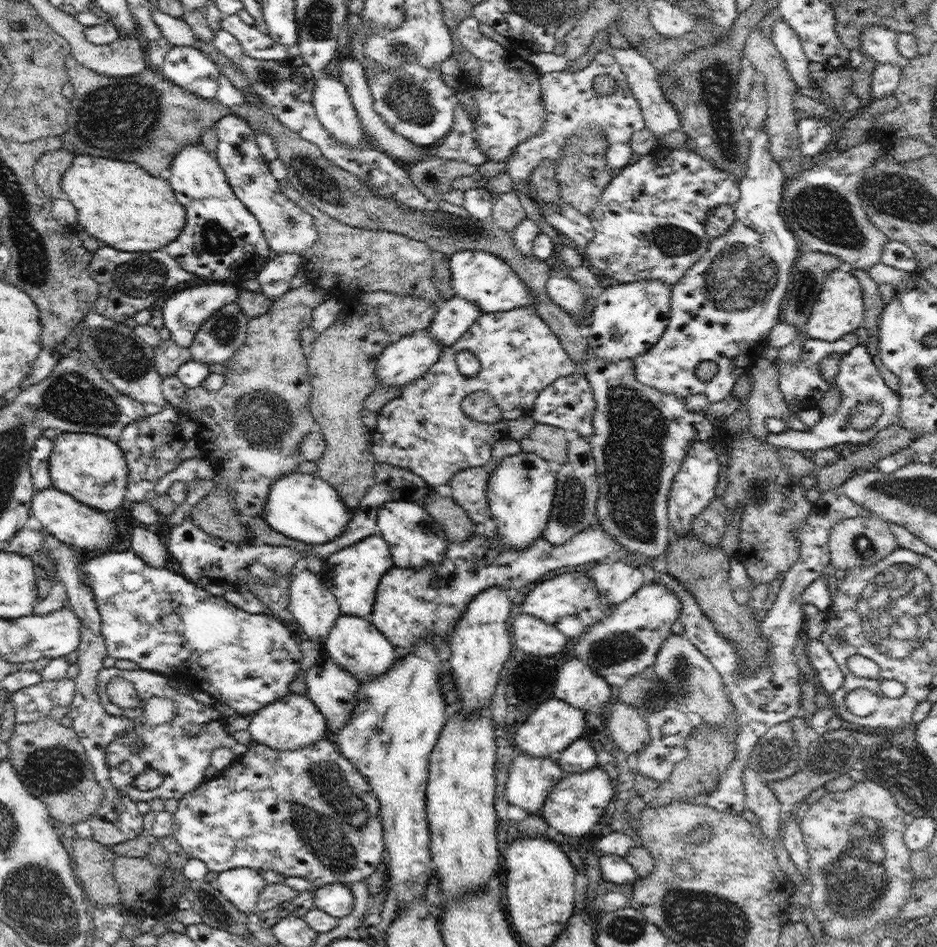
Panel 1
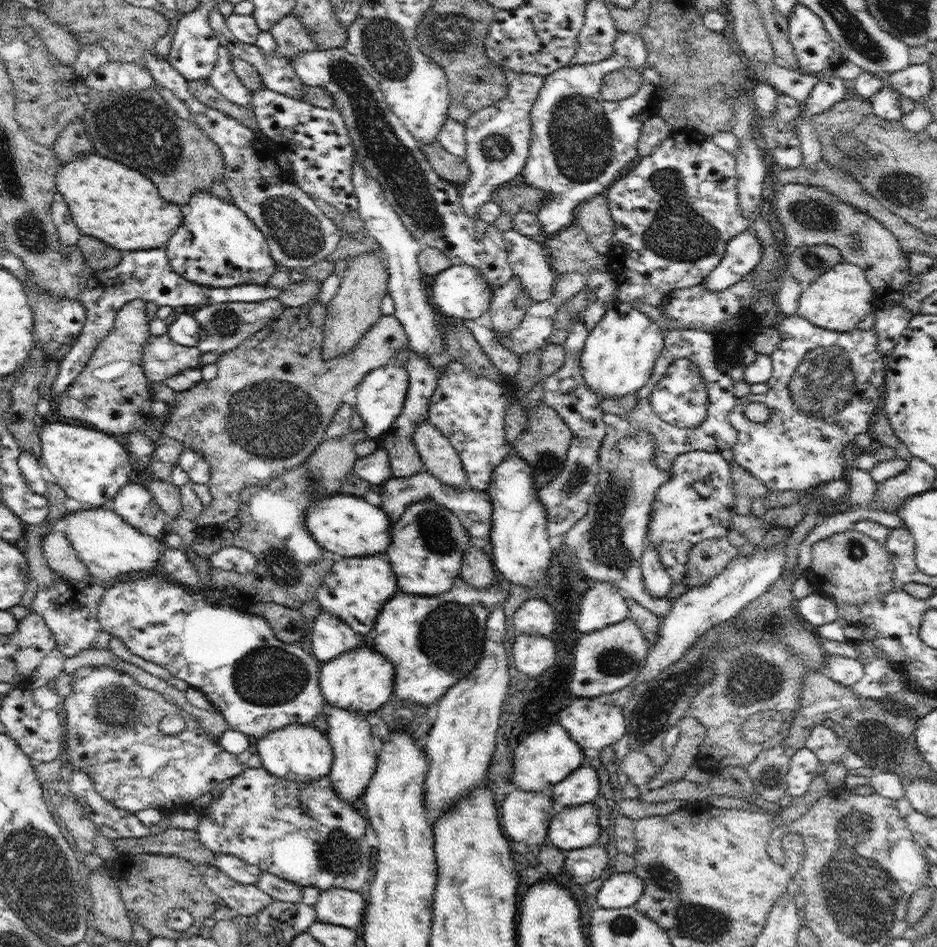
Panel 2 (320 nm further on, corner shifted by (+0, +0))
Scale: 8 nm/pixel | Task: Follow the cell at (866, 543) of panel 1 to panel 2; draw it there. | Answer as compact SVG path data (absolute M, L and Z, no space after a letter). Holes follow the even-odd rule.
M853 527L814 543L811 558L812 563L805 571L808 582L812 584L815 592L829 596L837 604L855 604L860 607L865 600L884 596L893 589L895 566L889 550L871 536L858 532Z

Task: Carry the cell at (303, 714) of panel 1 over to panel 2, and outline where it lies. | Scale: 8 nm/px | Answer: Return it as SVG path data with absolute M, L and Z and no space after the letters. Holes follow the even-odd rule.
M298 723L288 725L269 733L262 739L254 740L253 746L254 752L262 761L262 767L268 773L290 782L305 782L306 784L317 782L319 778L329 776L332 761L334 761L333 748L328 737L316 730L313 725L308 725L308 727L298 725Z

